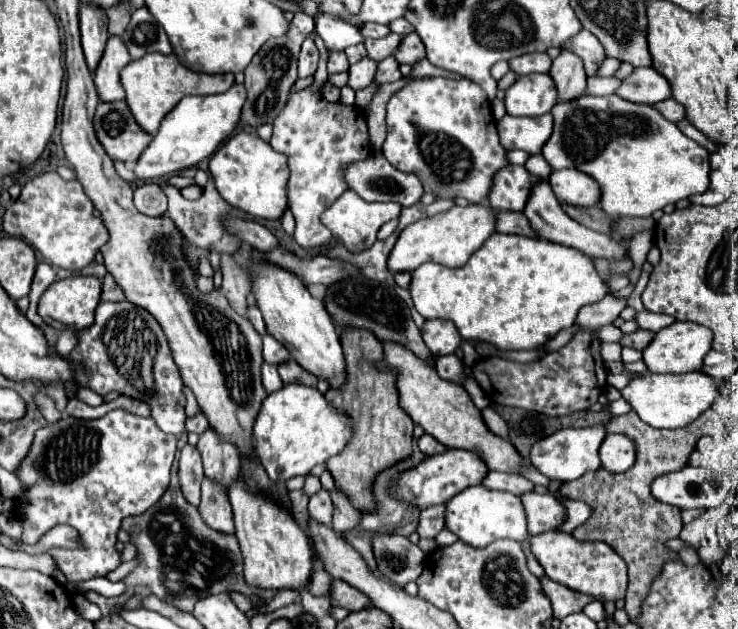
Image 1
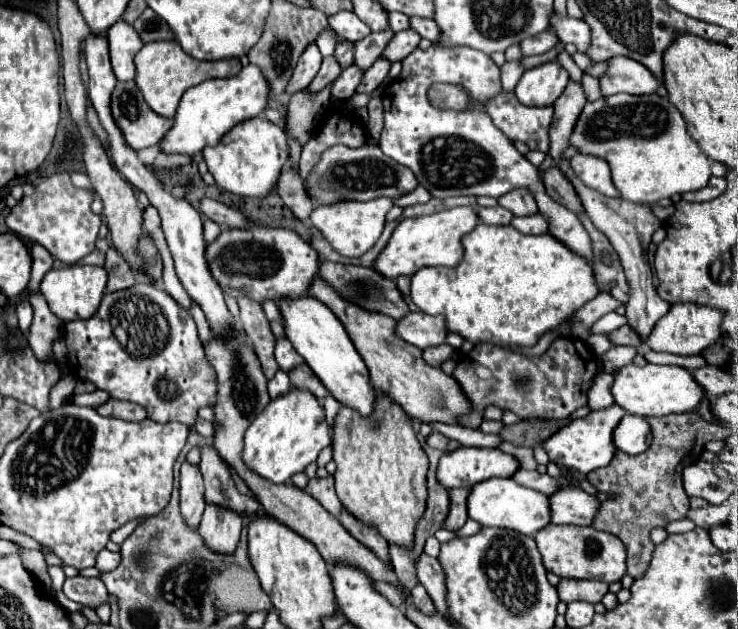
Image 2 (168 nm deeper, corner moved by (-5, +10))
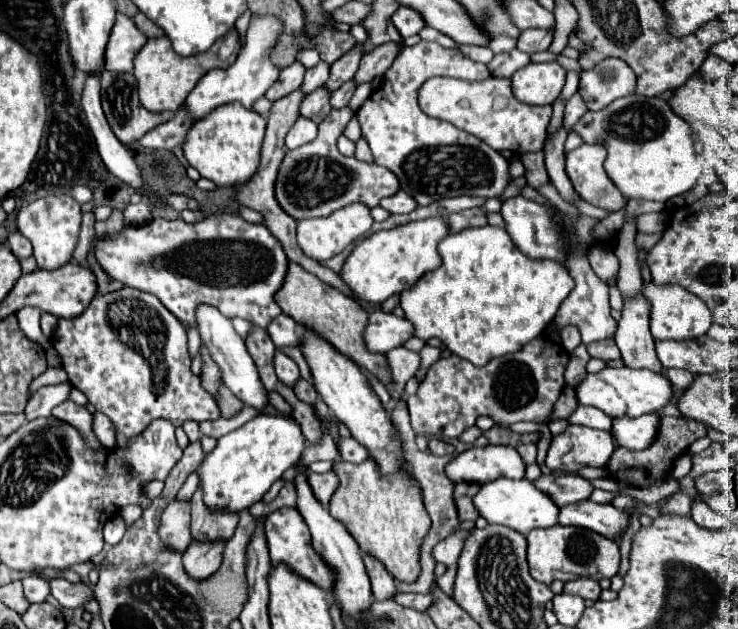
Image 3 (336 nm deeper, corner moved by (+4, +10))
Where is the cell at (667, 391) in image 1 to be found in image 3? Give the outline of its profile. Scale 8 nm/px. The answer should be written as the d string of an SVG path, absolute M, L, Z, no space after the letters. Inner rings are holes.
M602 368L596 374L588 374L576 386L576 400L582 406L600 408L610 418L638 418L642 414L654 414L670 400L672 388L664 374L656 374L650 370L632 370L632 368Z

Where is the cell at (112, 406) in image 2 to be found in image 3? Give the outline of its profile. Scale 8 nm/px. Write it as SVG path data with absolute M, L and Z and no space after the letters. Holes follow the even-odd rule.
M102 412L94 414L94 434L104 448L108 448L108 450L114 448L114 430L110 428L110 420L106 420L106 416L102 416Z

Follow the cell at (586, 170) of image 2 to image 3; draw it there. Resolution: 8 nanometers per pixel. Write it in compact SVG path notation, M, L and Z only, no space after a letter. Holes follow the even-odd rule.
M582 144L566 154L566 174L584 202L608 212L618 212L626 206L626 198L614 182L608 180L602 166L604 160L606 148L602 148L602 144Z

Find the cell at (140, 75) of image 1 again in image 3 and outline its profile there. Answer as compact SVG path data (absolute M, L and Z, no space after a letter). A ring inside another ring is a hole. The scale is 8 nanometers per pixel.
M236 28L218 40L210 50L190 56L190 58L182 58L172 50L170 38L168 36L160 36L160 38L150 38L144 48L138 52L136 60L134 60L134 76L138 80L138 92L140 92L140 102L146 110L150 112L164 112L164 110L172 110L176 112L178 108L182 108L186 96L190 94L190 90L196 86L196 82L210 70L214 68L228 68L237 58L240 50L239 35Z

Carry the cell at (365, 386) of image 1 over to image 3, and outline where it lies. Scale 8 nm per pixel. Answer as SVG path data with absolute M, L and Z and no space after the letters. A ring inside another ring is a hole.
M336 460L334 472L338 472L340 486L330 500L330 514L348 528L364 554L376 556L386 566L394 580L416 582L420 576L420 546L430 530L418 482L406 472L382 478L372 460L362 464Z

